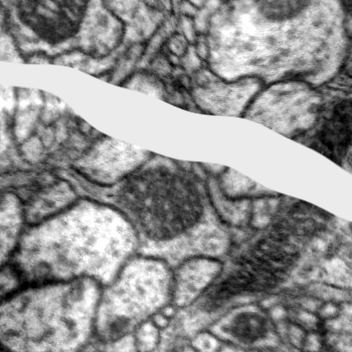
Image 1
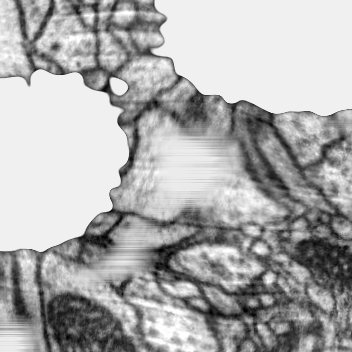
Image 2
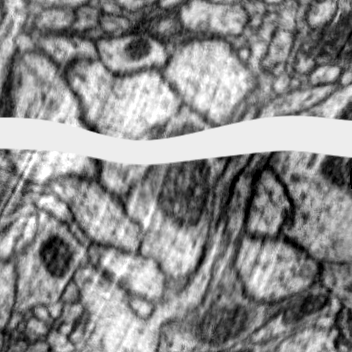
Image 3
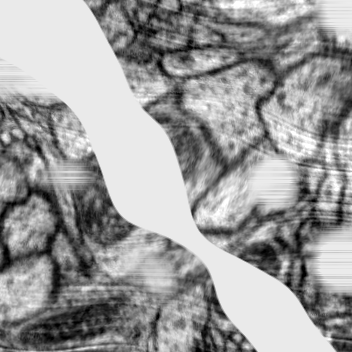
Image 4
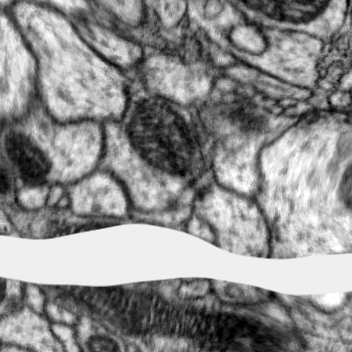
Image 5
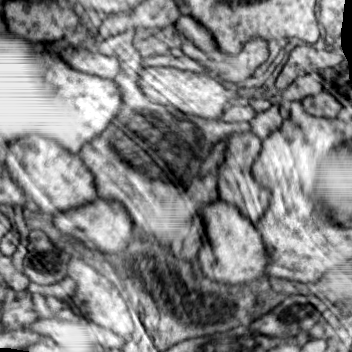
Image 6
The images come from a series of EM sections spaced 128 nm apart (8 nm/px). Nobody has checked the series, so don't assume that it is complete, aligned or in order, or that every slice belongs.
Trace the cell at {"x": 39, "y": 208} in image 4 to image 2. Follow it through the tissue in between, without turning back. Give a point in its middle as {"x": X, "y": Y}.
{"x": 304, "y": 125}

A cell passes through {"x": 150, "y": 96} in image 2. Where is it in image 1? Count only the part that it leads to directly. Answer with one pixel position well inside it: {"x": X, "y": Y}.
{"x": 144, "y": 287}

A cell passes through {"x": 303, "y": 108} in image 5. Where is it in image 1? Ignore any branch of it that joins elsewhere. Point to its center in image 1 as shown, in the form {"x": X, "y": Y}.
{"x": 192, "y": 62}

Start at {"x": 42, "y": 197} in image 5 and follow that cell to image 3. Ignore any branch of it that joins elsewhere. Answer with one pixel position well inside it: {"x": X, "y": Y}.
{"x": 51, "y": 203}

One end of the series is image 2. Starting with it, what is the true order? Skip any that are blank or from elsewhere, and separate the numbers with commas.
2, 3, 4, 6, 1, 5

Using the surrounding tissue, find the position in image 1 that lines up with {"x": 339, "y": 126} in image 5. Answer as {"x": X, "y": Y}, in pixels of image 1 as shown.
{"x": 232, "y": 27}

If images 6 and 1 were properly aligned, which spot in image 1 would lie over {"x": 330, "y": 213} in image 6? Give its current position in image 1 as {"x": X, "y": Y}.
{"x": 285, "y": 2}

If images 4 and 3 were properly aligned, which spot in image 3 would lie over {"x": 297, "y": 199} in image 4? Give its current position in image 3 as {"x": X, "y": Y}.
{"x": 27, "y": 204}

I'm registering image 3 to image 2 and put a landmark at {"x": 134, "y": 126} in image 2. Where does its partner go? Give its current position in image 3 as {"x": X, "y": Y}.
{"x": 114, "y": 182}

